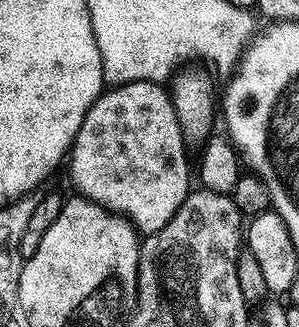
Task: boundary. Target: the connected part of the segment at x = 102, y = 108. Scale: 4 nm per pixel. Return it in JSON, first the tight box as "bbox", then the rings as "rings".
{"bbox":[67,81,191,236],"rings":[[[135,81],[102,90],[91,109],[87,109],[83,125],[79,125],[79,133],[67,155],[69,175],[77,186],[76,194],[117,215],[124,215],[142,236],[163,229],[163,225],[175,217],[191,190],[189,159],[185,156],[187,136],[179,125],[173,96],[165,89],[159,83]]]}

